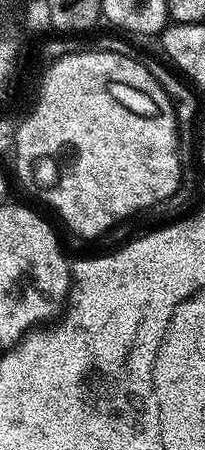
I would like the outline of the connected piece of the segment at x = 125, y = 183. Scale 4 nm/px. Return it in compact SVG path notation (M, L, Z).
M80 50L77 54L61 53L55 62L47 67L44 79L40 82L40 91L36 94L36 103L32 111L18 122L16 127L16 174L20 182L36 198L41 198L70 229L84 238L96 238L104 234L115 222L136 214L139 210L148 210L159 202L164 202L180 186L180 135L176 124L176 108L168 94L160 87L158 80L148 71L143 61L135 62L124 54L115 54L112 50Z

